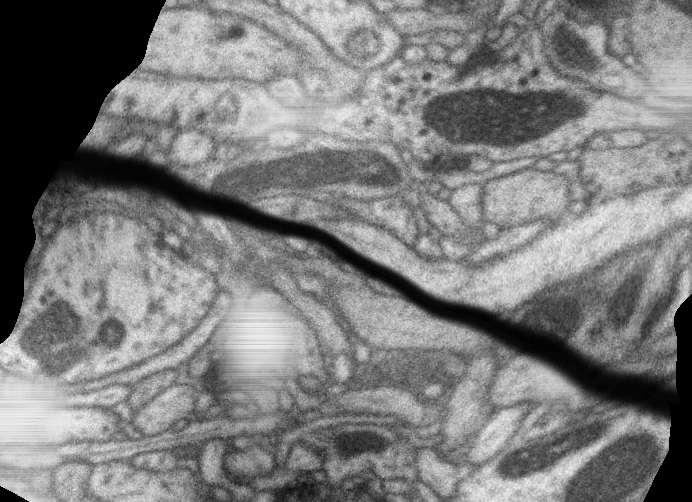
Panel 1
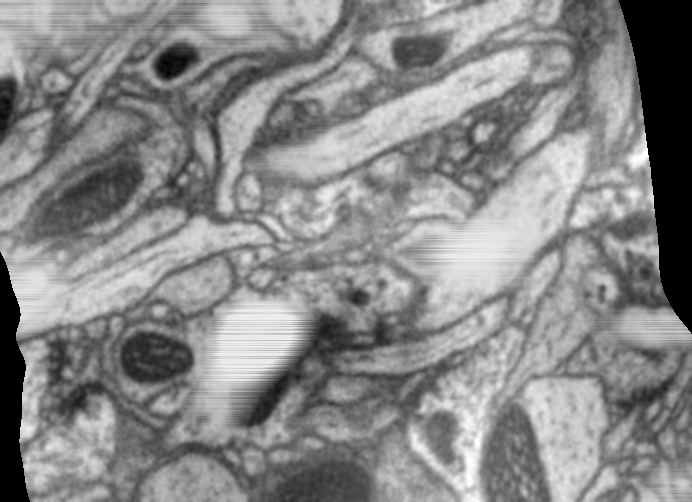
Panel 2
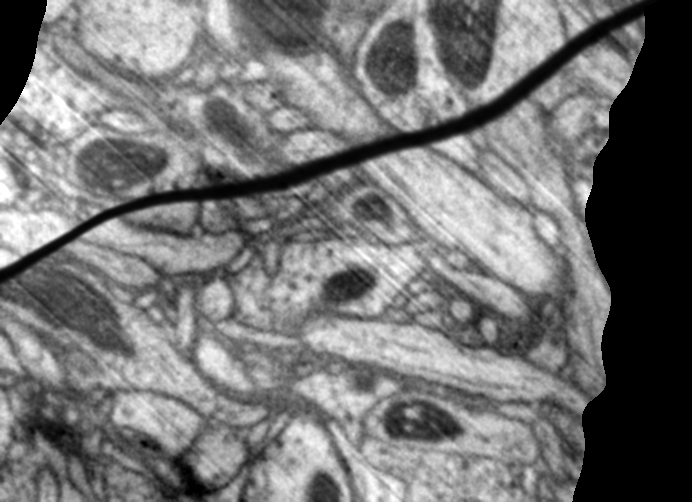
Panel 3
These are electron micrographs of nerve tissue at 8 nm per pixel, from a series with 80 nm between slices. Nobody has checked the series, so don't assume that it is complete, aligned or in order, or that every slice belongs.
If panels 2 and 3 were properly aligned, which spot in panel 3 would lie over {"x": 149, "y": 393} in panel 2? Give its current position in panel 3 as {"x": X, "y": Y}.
{"x": 112, "y": 130}

